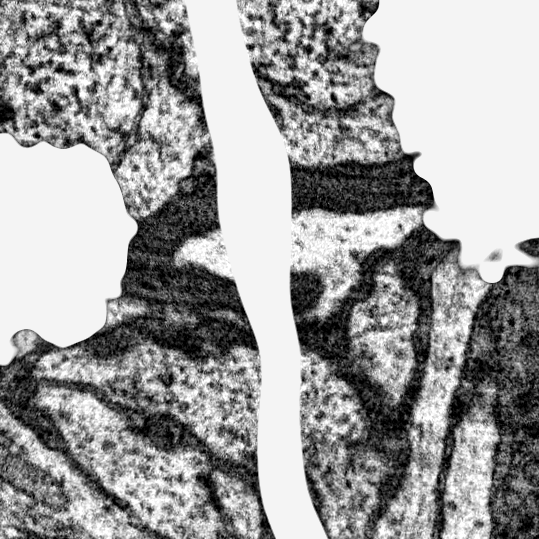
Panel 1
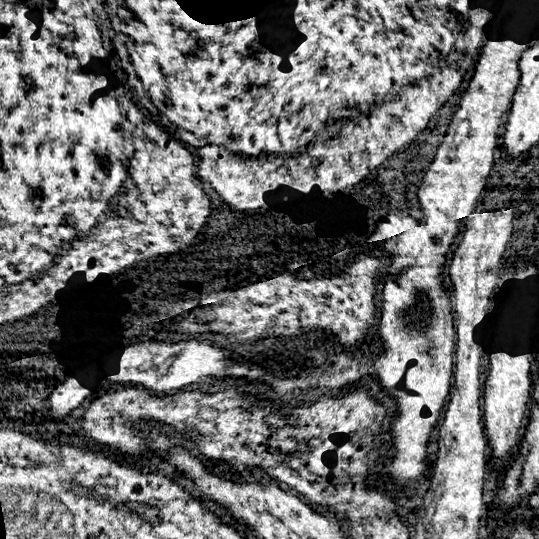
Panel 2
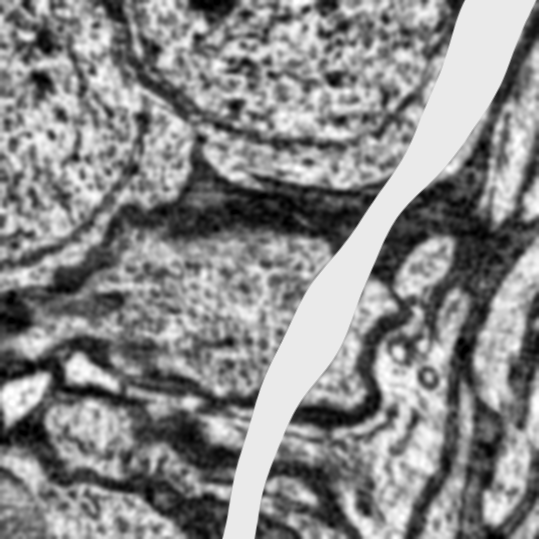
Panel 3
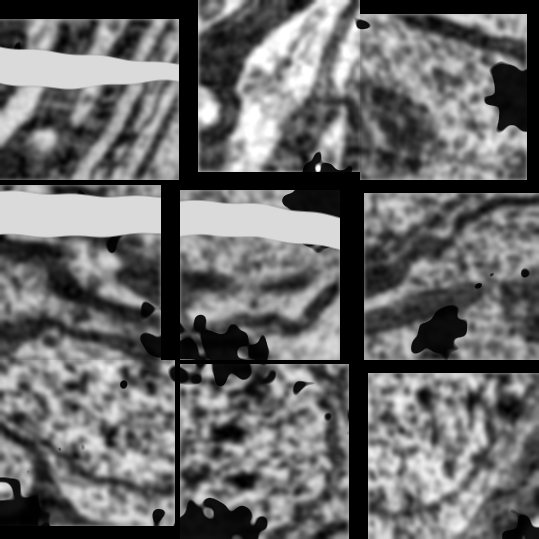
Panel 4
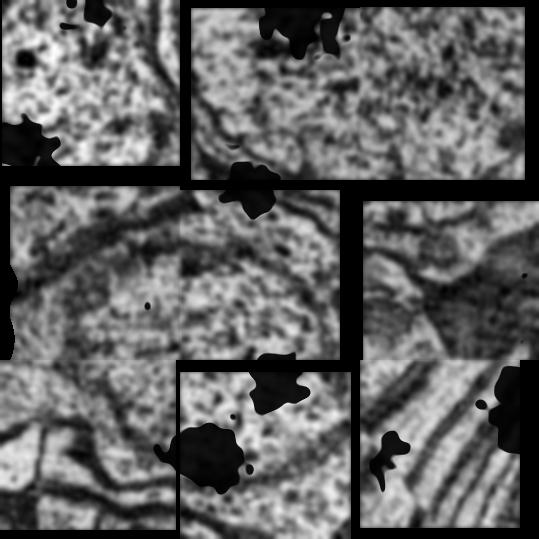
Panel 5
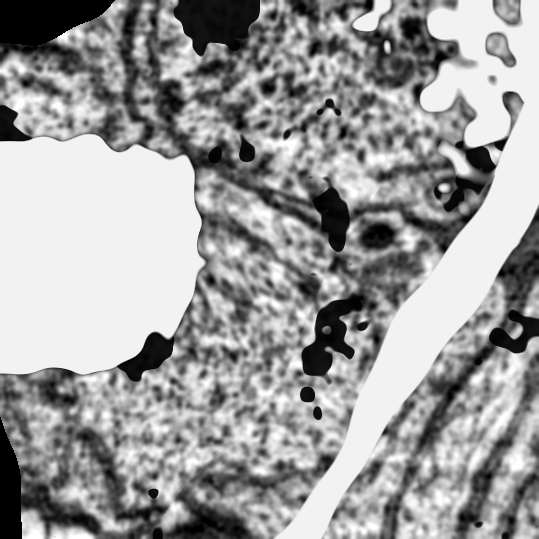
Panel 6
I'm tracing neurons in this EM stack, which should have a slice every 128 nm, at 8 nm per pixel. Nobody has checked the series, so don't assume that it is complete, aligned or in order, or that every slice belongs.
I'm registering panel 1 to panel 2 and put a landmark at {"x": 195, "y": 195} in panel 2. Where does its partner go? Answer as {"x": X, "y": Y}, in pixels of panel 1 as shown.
{"x": 178, "y": 151}

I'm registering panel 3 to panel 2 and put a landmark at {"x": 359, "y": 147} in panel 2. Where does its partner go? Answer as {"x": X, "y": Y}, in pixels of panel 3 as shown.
{"x": 373, "y": 148}

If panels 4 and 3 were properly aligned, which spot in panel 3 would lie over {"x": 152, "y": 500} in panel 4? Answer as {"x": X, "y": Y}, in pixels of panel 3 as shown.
{"x": 302, "y": 153}

